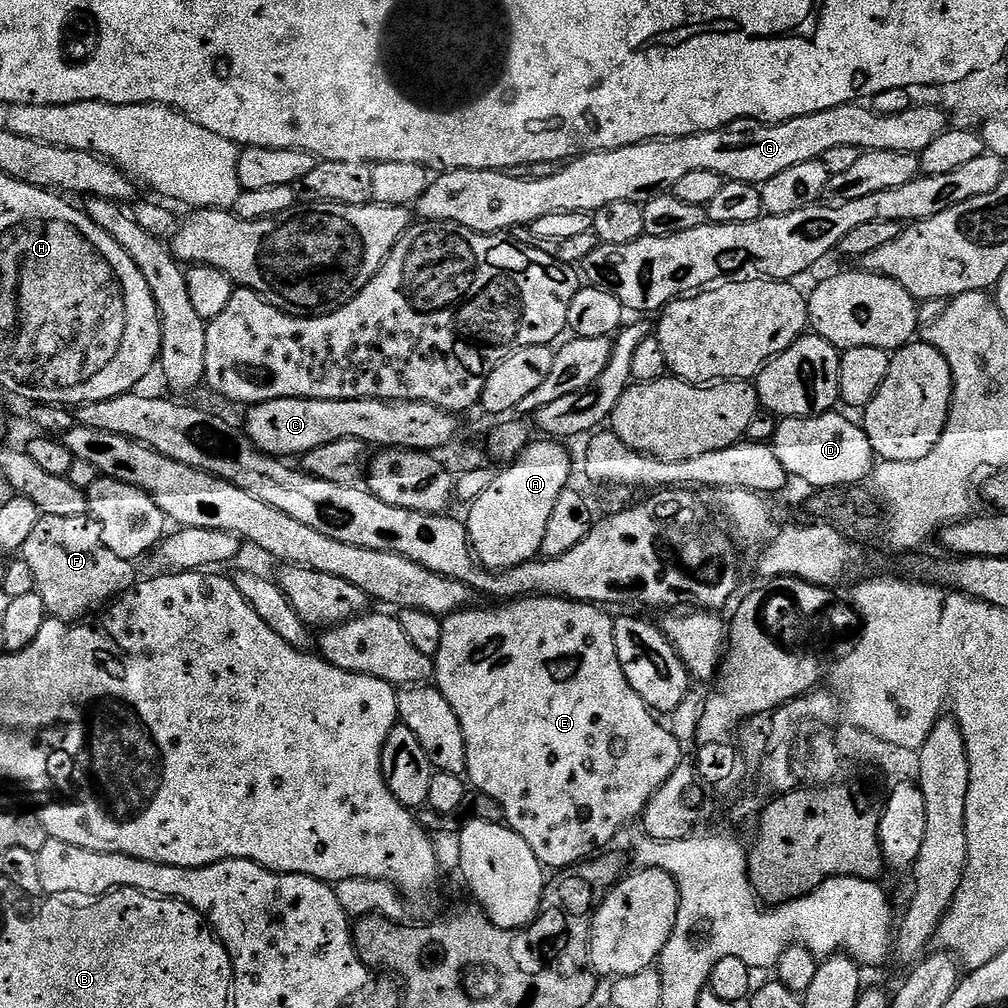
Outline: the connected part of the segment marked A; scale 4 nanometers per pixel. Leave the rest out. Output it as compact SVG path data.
M540 438L529 443L523 454L507 465L493 485L470 504L466 519L470 547L485 568L513 568L541 555L554 506L569 487L572 471L569 449L555 439Z

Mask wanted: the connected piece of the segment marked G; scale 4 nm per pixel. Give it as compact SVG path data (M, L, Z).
M853 102L851 104L843 104L837 108L827 108L821 112L815 112L809 116L799 116L793 120L786 120L783 124L770 124L767 122L761 122L759 120L738 120L735 124L727 124L725 128L719 128L718 130L710 130L709 132L699 132L693 136L669 136L667 138L661 138L658 140L644 140L641 144L628 144L625 148L615 148L609 152L588 152L585 156L575 157L563 165L559 170L552 174L548 178L538 178L537 180L524 180L522 177L516 177L513 174L509 174L504 170L489 170L486 172L476 172L473 168L458 168L455 170L444 170L439 173L440 176L429 183L428 188L422 194L422 198L416 201L414 208L418 213L420 211L419 219L427 222L430 220L445 220L451 224L461 224L466 226L470 230L475 232L494 232L497 234L507 233L507 228L516 228L519 224L524 226L531 226L535 220L542 218L542 214L554 214L555 212L587 212L594 214L602 206L610 206L610 202L634 202L640 204L641 202L647 202L654 196L662 196L671 193L675 189L676 184L684 177L685 174L691 174L693 170L710 170L714 174L723 176L725 181L737 180L738 182L746 182L747 184L761 185L767 182L770 178L774 178L774 174L782 174L782 170L790 170L790 166L798 166L798 162L810 162L811 160L818 160L824 157L826 150L830 150L834 146L854 146L861 150L867 150L873 152L874 150L894 150L895 152L914 152L922 153L926 150L926 146L930 146L930 142L934 142L934 138L938 138L949 127L949 117L943 108L921 108L911 106L906 109L904 113L890 114L889 116L883 116L882 114L873 111L871 107L859 108L859 103Z

